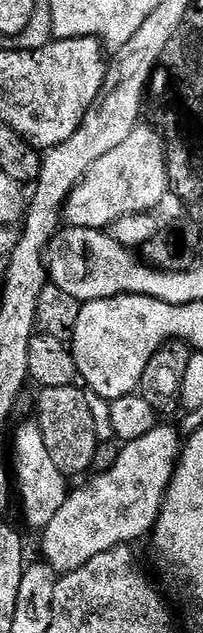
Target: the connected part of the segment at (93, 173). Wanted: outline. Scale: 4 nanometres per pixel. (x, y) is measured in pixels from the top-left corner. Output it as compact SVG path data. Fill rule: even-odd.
M145 125L137 126L130 133L130 137L127 137L126 141L123 141L122 145L119 145L110 152L104 159L100 159L95 167L73 188L72 194L63 206L62 214L63 218L71 226L104 229L104 221L106 219L110 220L110 217L114 217L114 215L118 216L118 213L122 213L122 211L128 214L128 209L132 209L136 205L136 201L134 201L134 185L138 187L140 181L142 181L142 201L146 197L146 205L153 203L156 207L156 201L166 201L169 198L168 177L170 177L170 167L162 167L162 149L160 149L160 142L162 141L158 141L156 130L157 128L152 125L149 127L145 127Z

